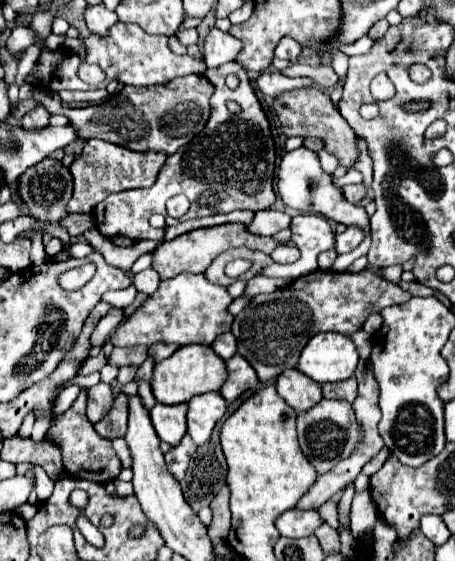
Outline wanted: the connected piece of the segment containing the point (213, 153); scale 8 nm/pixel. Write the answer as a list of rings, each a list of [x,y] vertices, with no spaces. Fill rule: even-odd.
[[[229,62],[219,68],[213,68],[213,116],[209,118],[207,126],[201,134],[193,138],[193,142],[185,144],[185,148],[171,154],[159,176],[151,188],[145,190],[125,190],[113,196],[107,196],[95,208],[95,222],[103,236],[111,238],[115,234],[129,236],[133,240],[161,240],[165,228],[151,228],[149,216],[163,214],[167,226],[175,224],[173,218],[165,212],[165,202],[175,194],[187,194],[191,200],[189,212],[183,220],[211,216],[211,214],[225,214],[233,210],[267,210],[275,202],[273,192],[273,170],[275,170],[275,142],[269,130],[267,114],[251,86],[251,78],[247,70],[237,64]],[[235,72],[241,80],[237,90],[229,90],[225,86],[225,76]],[[227,100],[235,100],[241,106],[239,114],[231,114],[225,106]]]

